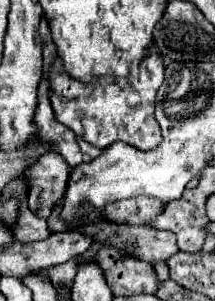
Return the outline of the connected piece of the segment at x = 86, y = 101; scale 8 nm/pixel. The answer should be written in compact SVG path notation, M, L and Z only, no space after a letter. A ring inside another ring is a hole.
M156 46L150 48L148 58L140 64L138 78L102 76L92 84L82 84L70 78L64 72L62 62L56 60L50 66L50 102L56 118L92 146L106 148L112 142L122 140L138 150L152 150L162 142L162 130L154 118L154 100L162 80L164 66Z

